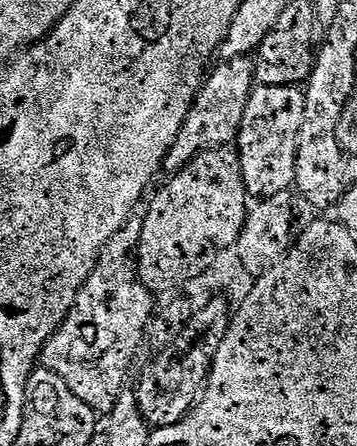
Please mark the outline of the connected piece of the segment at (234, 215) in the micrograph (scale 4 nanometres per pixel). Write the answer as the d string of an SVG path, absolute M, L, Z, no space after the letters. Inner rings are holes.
M206 148L174 177L176 178L171 186L160 194L162 204L147 216L147 227L150 229L145 232L140 257L137 259L138 277L145 286L155 292L174 290L177 286L192 281L193 278L190 283L201 279L203 272L209 268L216 256L230 244L235 244L248 221L246 214L248 195L242 175L242 160L237 149Z

